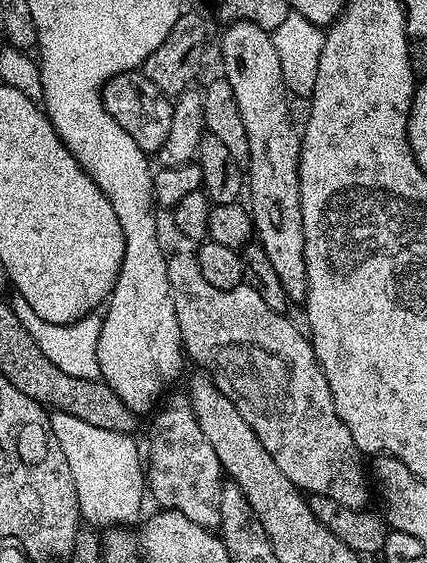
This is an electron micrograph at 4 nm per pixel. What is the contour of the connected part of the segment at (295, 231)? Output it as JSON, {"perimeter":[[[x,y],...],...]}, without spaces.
{"perimeter":[[[240,19],[226,28],[221,35],[221,63],[225,66],[223,77],[235,93],[235,105],[239,105],[243,129],[247,129],[247,207],[253,216],[255,239],[271,260],[290,304],[301,305],[307,293],[303,209],[297,172],[301,137],[298,124],[296,127],[289,116],[290,96],[283,81],[283,69],[279,69],[279,53],[275,53],[272,34],[251,21]]]}

